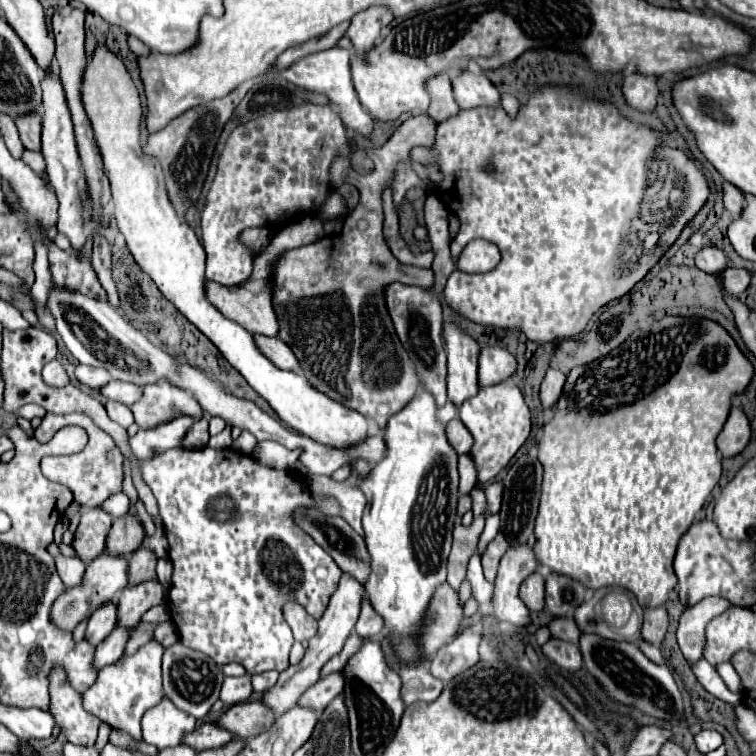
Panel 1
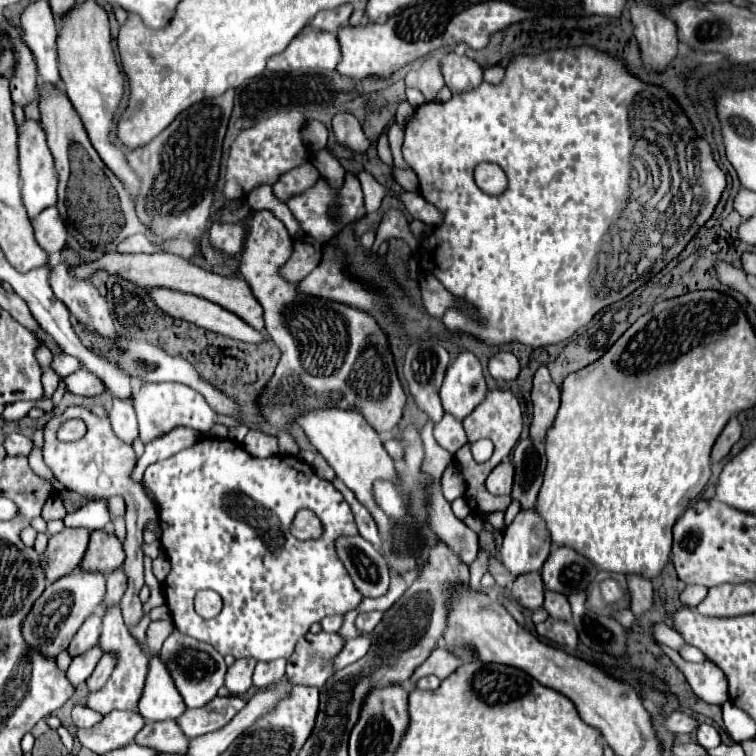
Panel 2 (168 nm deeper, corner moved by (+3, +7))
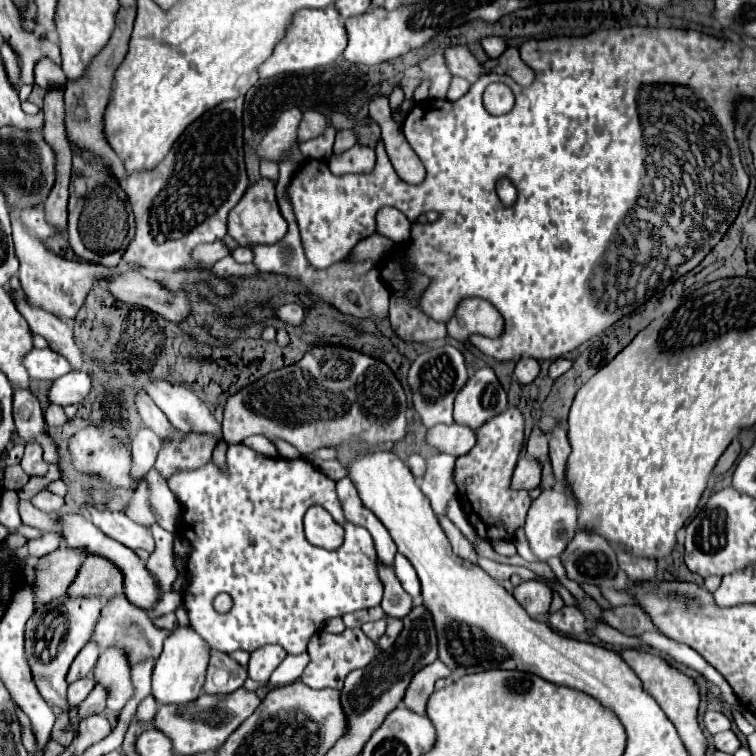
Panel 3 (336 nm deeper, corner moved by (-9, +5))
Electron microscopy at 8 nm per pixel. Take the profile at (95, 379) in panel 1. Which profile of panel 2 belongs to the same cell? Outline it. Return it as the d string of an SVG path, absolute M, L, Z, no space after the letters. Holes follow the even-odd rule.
M60 354L60 356L54 356L54 360L52 360L52 368L54 368L54 372L56 372L58 376L66 378L66 376L70 376L72 372L80 370L82 364L80 364L78 358L74 358L74 356Z

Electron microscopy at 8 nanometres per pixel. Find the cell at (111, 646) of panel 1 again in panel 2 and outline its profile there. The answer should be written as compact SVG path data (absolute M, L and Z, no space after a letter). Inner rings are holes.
M94 646L88 652L76 656L72 660L70 668L68 668L68 680L72 680L72 684L76 684L76 686L82 684L82 682L86 682L88 676L94 672L94 668L96 668L98 660L102 658L102 654L104 654L102 648L100 646Z

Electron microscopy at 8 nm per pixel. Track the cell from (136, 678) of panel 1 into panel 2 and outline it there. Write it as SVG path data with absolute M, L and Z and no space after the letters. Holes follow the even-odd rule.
M110 606L104 610L104 626L102 626L102 636L100 636L100 642L102 642L102 648L104 652L116 652L118 656L118 664L116 664L116 670L112 672L110 680L96 692L90 692L88 698L86 698L86 706L100 712L100 714L108 714L112 710L128 710L128 712L134 712L136 706L138 706L138 700L142 696L142 690L144 690L144 682L146 682L146 676L148 676L148 666L150 666L150 658L152 654L124 628L124 620L122 620L122 610L120 606Z

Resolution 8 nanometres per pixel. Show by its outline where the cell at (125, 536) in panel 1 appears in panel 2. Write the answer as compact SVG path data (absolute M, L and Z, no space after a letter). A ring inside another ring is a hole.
M94 530L90 536L88 552L82 560L82 566L88 568L88 572L112 572L122 566L124 562L124 546L122 540L108 530Z

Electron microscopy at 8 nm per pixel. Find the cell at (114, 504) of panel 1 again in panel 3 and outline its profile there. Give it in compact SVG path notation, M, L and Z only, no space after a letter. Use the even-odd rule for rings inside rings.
M48 532L36 540L28 540L26 546L28 546L28 556L40 558L40 556L46 556L48 552L54 552L60 546L60 536L56 532Z

